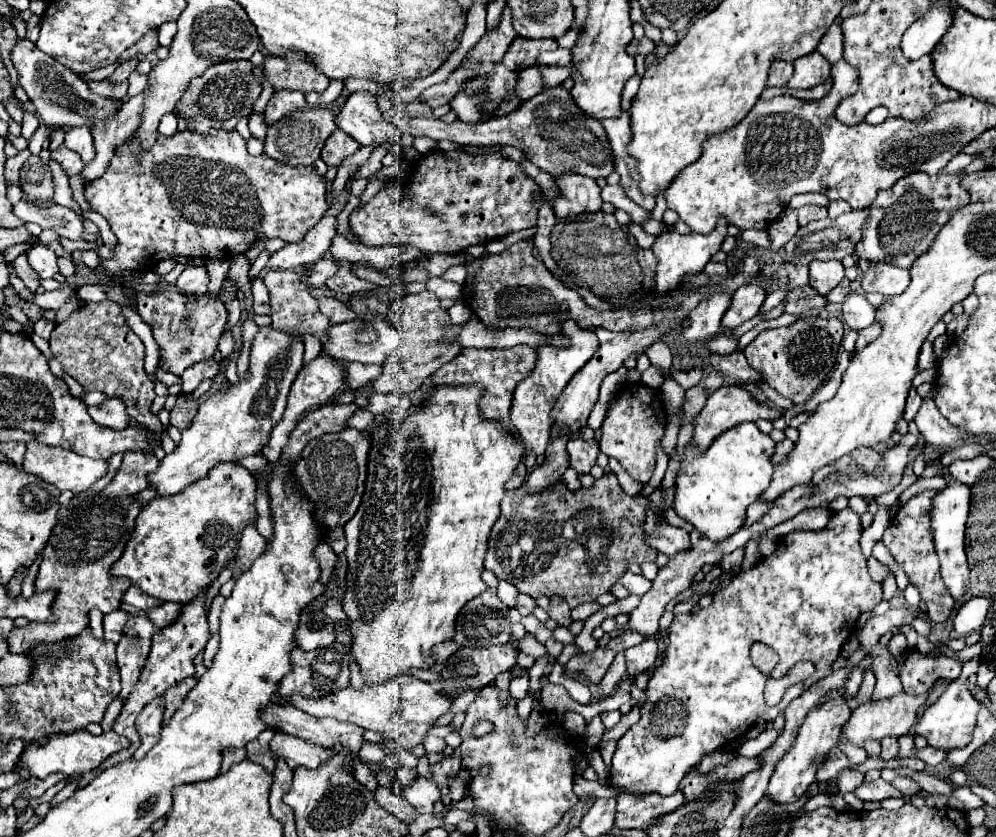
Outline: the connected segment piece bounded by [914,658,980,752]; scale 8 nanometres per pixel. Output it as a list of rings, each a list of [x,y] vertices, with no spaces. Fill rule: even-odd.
[[[972,658],[972,660],[966,662],[960,678],[952,680],[948,684],[948,688],[944,690],[944,694],[924,710],[924,714],[920,716],[920,720],[914,726],[914,734],[924,736],[930,746],[940,748],[944,752],[948,752],[950,748],[962,748],[972,740],[972,732],[976,728],[976,718],[978,718],[978,712],[980,712],[980,702],[968,690],[968,676],[976,674],[978,666],[980,666],[978,658]]]

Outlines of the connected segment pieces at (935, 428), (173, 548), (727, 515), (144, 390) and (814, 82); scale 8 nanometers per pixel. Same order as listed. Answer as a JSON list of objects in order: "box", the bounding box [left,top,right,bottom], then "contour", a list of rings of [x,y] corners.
[{"box":[914,398,968,448],"contour":[[[924,398],[922,402],[922,410],[916,414],[914,422],[918,424],[918,430],[922,432],[922,436],[926,438],[926,442],[938,446],[952,446],[957,448],[966,444],[968,432],[957,430],[956,427],[950,426],[948,420],[938,414],[938,408],[934,404],[932,398]]]},{"box":[110,462,256,604],"contour":[[[238,462],[214,466],[206,478],[192,482],[176,496],[156,496],[140,510],[132,538],[110,574],[130,578],[142,592],[160,600],[178,604],[194,600],[234,558],[244,526],[256,522],[254,498],[256,478]]]},{"box":[676,422,774,540],"contour":[[[744,422],[726,430],[720,438],[714,438],[712,446],[708,446],[704,454],[696,454],[696,446],[690,442],[684,450],[684,460],[676,476],[676,514],[692,522],[696,530],[712,540],[728,538],[744,524],[748,504],[758,500],[760,492],[768,488],[774,470],[770,464],[772,452],[774,440],[760,432],[754,422]]]},{"box":[50,302,175,454],"contour":[[[90,302],[90,306],[78,310],[66,322],[58,324],[50,336],[50,350],[54,352],[54,358],[62,364],[64,372],[78,380],[86,392],[100,390],[110,398],[120,398],[132,418],[158,434],[166,454],[175,450],[175,443],[166,434],[166,426],[162,426],[158,416],[150,412],[156,394],[154,382],[144,372],[144,344],[130,330],[116,302]]]},{"box":[788,52,830,88],"contour":[[[818,52],[806,54],[796,60],[794,76],[788,80],[788,88],[814,88],[830,76],[830,64]]]}]

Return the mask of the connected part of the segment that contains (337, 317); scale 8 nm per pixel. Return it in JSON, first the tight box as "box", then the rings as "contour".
{"box":[320,298,356,324],"contour":[[[320,298],[320,312],[326,314],[332,324],[340,324],[340,322],[348,322],[348,320],[354,320],[356,314],[350,310],[348,304],[344,304],[342,300],[338,298]]]}

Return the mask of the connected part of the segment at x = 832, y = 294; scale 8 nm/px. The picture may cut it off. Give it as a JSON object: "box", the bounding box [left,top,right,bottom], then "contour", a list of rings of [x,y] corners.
{"box":[824,278,850,302],"contour":[[[844,278],[844,280],[842,280],[834,290],[830,290],[824,298],[826,298],[828,302],[842,302],[848,294],[850,294],[850,280]]]}

